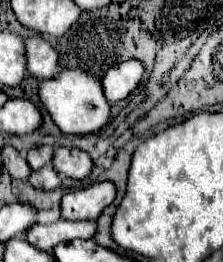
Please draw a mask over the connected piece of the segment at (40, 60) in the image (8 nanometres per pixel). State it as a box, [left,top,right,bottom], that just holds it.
[25,36,57,80]

